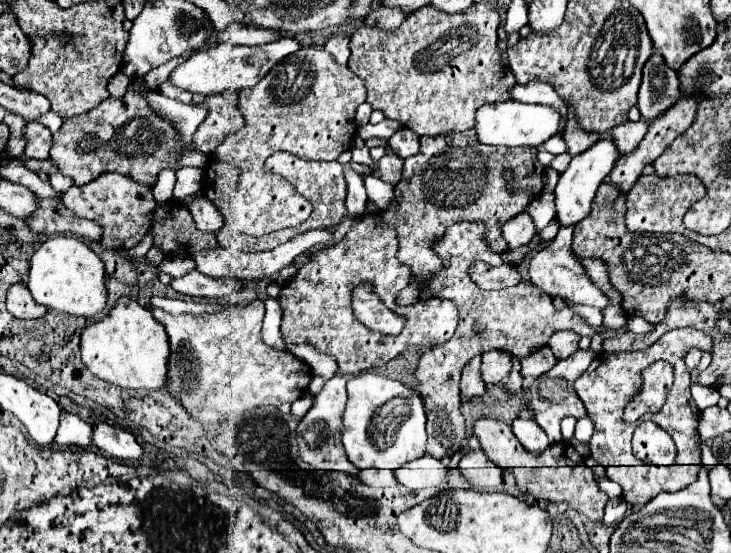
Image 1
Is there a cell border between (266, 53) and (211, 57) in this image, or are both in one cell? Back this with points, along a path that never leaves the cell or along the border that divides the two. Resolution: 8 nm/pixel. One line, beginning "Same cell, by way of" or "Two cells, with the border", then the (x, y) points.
Same cell, by way of (238, 54)

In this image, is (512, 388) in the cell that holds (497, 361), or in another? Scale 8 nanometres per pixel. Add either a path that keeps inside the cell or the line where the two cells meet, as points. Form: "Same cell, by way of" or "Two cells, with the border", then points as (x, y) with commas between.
Two cells, with the border (502, 385), (502, 383), (509, 377), (509, 374), (511, 373), (511, 355)

